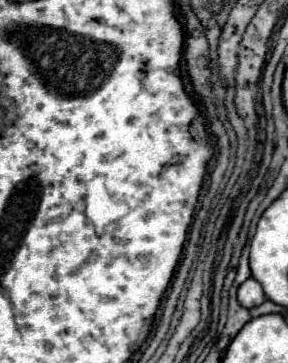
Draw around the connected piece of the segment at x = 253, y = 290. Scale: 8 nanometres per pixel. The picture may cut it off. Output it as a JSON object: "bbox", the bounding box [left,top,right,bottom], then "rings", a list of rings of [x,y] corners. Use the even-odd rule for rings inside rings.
{"bbox":[237,278,265,308],"rings":[[[249,278],[249,280],[245,280],[245,282],[239,286],[237,300],[239,300],[241,306],[253,308],[253,306],[259,306],[259,304],[265,300],[265,292],[263,292],[261,284],[259,284],[255,278]]]}

